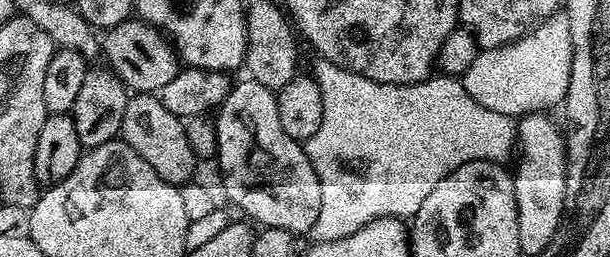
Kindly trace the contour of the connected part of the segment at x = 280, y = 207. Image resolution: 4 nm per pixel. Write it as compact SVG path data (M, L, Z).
M242 78L239 84L237 81L231 87L224 102L218 105L214 125L218 139L216 161L222 171L222 184L226 187L227 198L236 207L243 208L255 225L292 230L299 234L309 233L320 214L320 182L316 178L316 170L312 170L312 162L306 156L303 145L288 138L280 126L277 95L271 89L260 86L260 82Z

